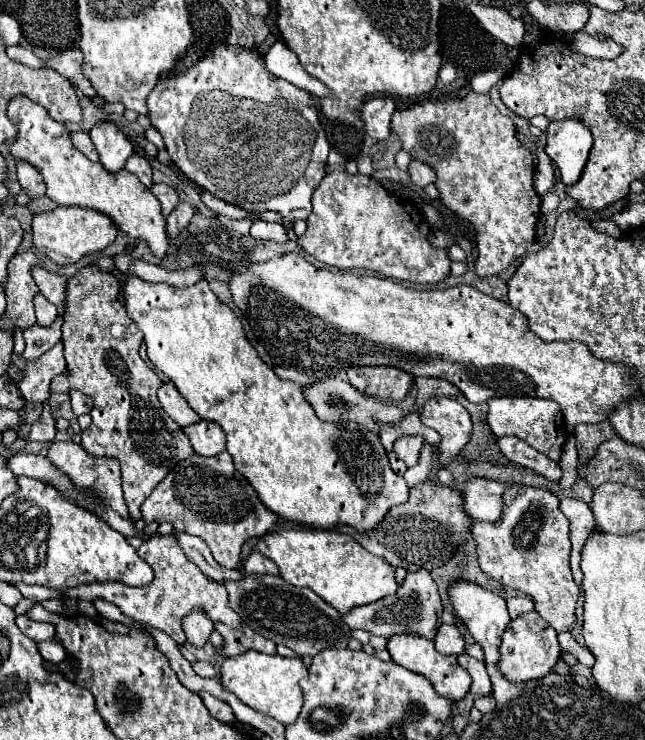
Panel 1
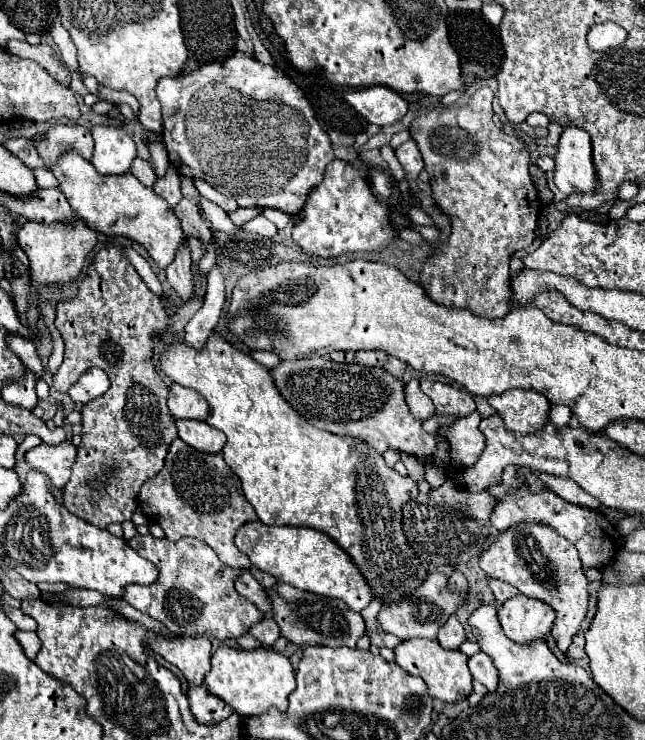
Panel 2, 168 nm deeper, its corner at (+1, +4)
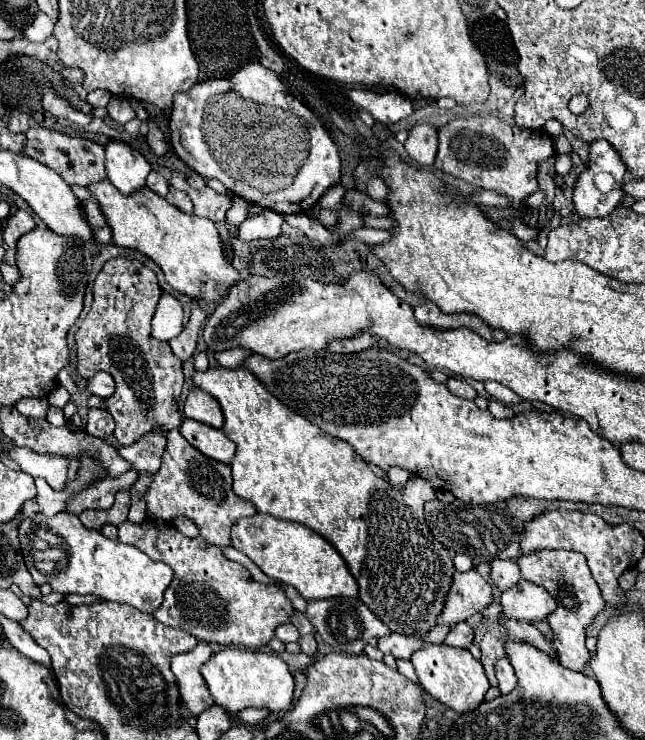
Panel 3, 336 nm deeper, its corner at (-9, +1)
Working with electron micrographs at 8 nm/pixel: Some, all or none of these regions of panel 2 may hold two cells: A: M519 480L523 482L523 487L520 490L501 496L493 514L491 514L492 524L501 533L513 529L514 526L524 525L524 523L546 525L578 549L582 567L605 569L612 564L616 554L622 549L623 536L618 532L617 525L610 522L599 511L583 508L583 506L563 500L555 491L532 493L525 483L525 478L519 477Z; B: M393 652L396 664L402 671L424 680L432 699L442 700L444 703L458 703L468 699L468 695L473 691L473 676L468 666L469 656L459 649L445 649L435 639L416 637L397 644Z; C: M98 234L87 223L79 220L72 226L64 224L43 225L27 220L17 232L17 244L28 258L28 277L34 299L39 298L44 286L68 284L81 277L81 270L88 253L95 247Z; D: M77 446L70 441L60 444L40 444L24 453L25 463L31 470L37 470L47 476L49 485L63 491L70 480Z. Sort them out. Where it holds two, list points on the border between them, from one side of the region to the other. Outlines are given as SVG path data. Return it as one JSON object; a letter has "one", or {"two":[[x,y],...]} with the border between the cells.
{"A":"one","B":"one","C":"one","D":"one"}

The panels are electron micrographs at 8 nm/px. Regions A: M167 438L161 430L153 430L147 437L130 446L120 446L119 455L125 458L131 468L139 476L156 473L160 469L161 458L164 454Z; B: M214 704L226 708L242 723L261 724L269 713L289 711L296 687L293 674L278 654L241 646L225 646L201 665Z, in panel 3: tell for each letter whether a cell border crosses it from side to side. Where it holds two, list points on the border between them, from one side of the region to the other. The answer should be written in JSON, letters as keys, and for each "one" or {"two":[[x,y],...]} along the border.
{"A":"one","B":{"two":[[269,712],[264,708],[247,707],[234,713]]}}

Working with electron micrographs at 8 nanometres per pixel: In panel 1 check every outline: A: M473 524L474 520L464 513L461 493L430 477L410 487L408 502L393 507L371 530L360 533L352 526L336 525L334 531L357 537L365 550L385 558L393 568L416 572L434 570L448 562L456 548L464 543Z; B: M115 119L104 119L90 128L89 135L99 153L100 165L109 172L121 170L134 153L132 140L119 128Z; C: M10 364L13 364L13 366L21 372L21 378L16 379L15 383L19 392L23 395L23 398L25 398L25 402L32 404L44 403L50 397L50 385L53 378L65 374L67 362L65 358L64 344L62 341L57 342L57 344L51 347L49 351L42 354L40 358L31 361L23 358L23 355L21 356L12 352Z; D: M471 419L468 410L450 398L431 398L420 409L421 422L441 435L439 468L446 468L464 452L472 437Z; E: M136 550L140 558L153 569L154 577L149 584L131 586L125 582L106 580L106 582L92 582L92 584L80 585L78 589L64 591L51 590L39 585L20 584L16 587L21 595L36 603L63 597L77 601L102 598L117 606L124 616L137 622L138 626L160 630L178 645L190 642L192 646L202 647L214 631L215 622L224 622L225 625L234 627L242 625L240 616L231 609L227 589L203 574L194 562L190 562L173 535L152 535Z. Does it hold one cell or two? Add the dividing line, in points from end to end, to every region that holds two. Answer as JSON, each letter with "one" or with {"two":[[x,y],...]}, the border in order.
{"A":"one","B":"one","C":"one","D":"one","E":{"two":[[213,623],[201,608],[191,609],[181,619],[182,632],[186,641]]}}

